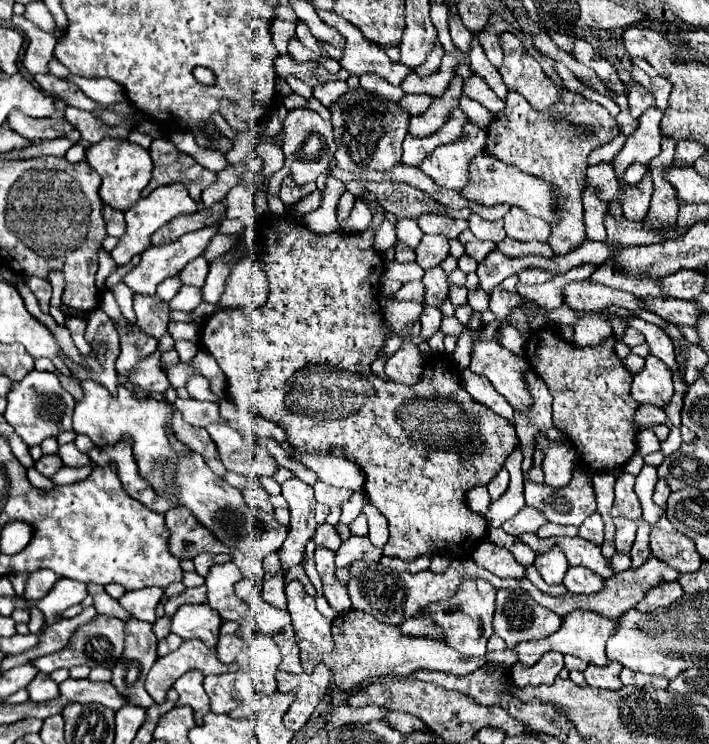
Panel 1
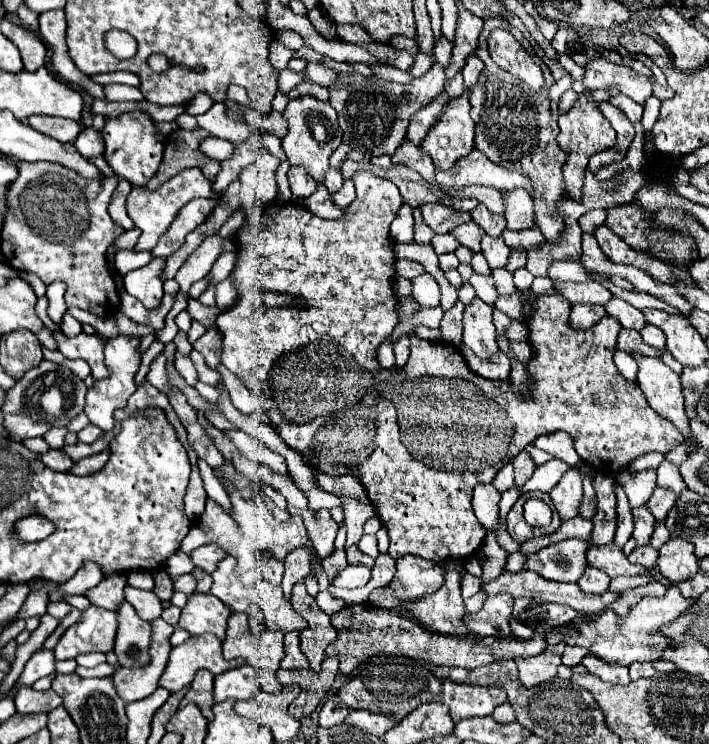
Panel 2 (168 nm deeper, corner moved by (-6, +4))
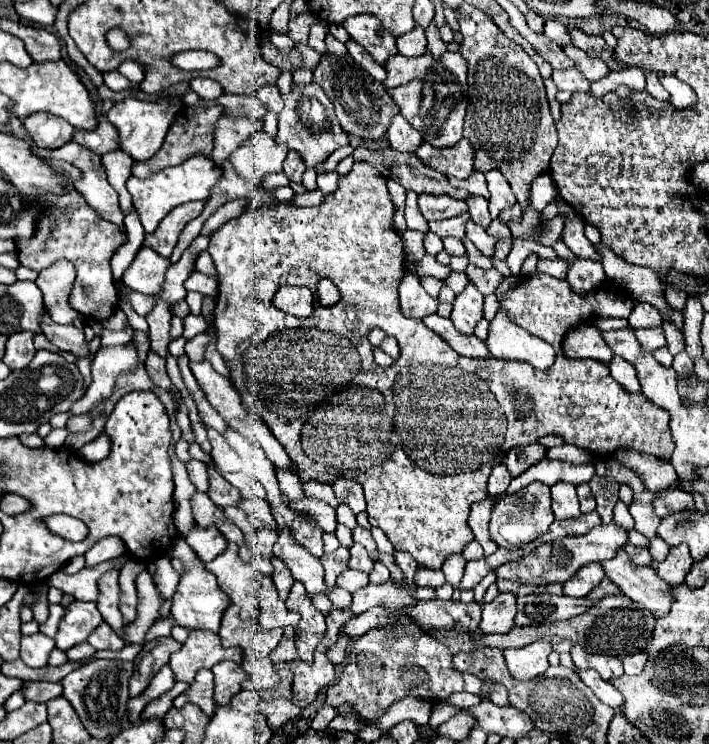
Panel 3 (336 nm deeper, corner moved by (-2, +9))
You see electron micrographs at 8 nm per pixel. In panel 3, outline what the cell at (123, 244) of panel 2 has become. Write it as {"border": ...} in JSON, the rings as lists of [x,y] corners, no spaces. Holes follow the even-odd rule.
{"border":[[[111,151],[111,153],[107,153],[107,155],[101,157],[101,163],[103,163],[105,171],[107,171],[109,183],[117,189],[123,215],[129,215],[133,211],[133,205],[131,205],[131,197],[127,195],[125,181],[131,177],[133,159],[129,155],[123,155],[123,151]]]}

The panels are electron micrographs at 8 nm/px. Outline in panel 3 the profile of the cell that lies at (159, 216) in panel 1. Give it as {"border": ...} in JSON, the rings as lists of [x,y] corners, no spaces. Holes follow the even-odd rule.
{"border":[[[195,155],[191,159],[187,159],[183,165],[175,165],[169,169],[163,169],[161,173],[157,173],[151,179],[137,179],[137,177],[129,177],[127,181],[127,191],[131,193],[133,199],[133,207],[139,213],[141,225],[145,229],[147,235],[155,233],[155,229],[159,227],[161,219],[177,205],[187,203],[187,201],[205,201],[211,193],[211,187],[221,179],[221,169],[215,169],[213,161],[203,157],[203,155]]]}

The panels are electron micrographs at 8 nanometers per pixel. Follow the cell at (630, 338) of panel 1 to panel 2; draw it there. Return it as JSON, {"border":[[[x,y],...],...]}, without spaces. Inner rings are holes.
{"border":[[[647,324],[641,332],[643,332],[643,340],[645,340],[645,344],[655,346],[655,348],[659,348],[659,350],[665,350],[665,334],[663,334],[661,328]]]}

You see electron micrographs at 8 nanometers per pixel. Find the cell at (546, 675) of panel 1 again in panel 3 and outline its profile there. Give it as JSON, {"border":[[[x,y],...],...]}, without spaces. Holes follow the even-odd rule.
{"border":[[[535,641],[521,649],[505,649],[505,661],[515,679],[529,681],[547,671],[549,653],[551,653],[549,641]]]}

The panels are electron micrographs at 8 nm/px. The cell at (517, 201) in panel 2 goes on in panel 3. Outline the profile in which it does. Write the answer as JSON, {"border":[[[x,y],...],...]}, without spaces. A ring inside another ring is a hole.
{"border":[[[491,169],[491,171],[485,173],[485,177],[487,177],[489,193],[491,193],[491,197],[489,197],[489,213],[491,213],[493,219],[497,219],[501,215],[501,211],[507,209],[507,207],[513,207],[517,203],[517,199],[515,199],[515,195],[511,191],[509,181],[505,179],[505,175],[501,171]]]}

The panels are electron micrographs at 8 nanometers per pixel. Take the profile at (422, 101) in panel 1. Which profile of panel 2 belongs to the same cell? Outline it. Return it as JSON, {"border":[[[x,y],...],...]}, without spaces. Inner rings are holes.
{"border":[[[439,36],[437,42],[435,42],[435,58],[437,58],[443,66],[447,66],[447,64],[451,62],[451,50],[453,50],[451,40],[447,40],[445,36]]]}

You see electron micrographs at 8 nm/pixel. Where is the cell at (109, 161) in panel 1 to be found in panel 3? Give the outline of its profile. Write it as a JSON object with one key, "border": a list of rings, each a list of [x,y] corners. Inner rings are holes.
{"border":[[[127,97],[109,109],[107,119],[113,123],[113,127],[119,133],[119,149],[129,153],[135,161],[147,161],[161,149],[165,133],[169,131],[179,109],[181,109],[181,101],[151,103],[151,101],[139,101],[139,99]]]}

